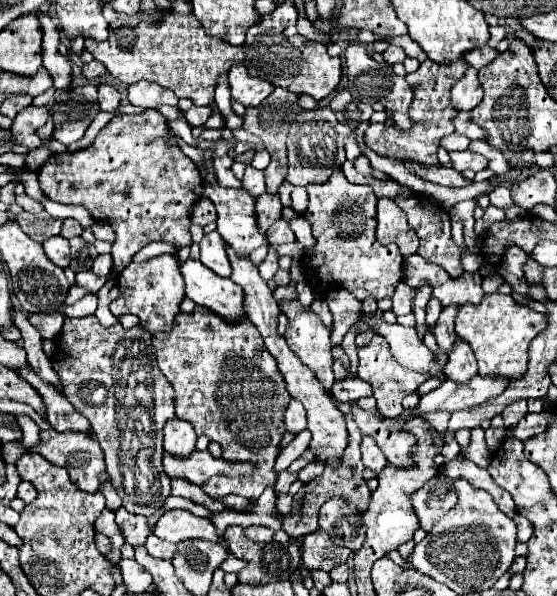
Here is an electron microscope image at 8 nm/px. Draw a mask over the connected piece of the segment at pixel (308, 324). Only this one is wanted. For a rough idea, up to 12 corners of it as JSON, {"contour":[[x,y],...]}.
{"contour":[[297,299],[281,301],[289,319],[285,341],[313,369],[326,391],[331,373],[331,331]]}

